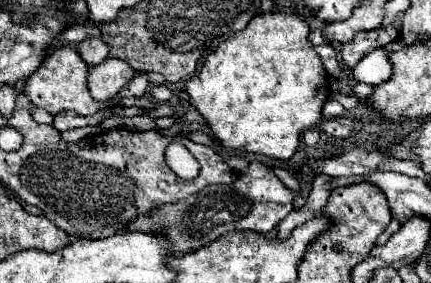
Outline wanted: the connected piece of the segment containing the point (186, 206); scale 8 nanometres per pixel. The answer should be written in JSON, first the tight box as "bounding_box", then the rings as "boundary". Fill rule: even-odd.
{"bounding_box":[131,162,293,254],"boundary":[[[251,162],[249,168],[241,172],[233,186],[207,186],[199,194],[191,198],[183,198],[173,204],[165,204],[159,210],[153,210],[145,218],[137,218],[131,222],[131,230],[145,230],[165,234],[171,238],[175,252],[185,254],[187,250],[195,250],[207,246],[209,242],[237,230],[253,230],[267,234],[275,224],[281,222],[293,210],[293,192],[275,176],[273,168],[263,162]]]}

